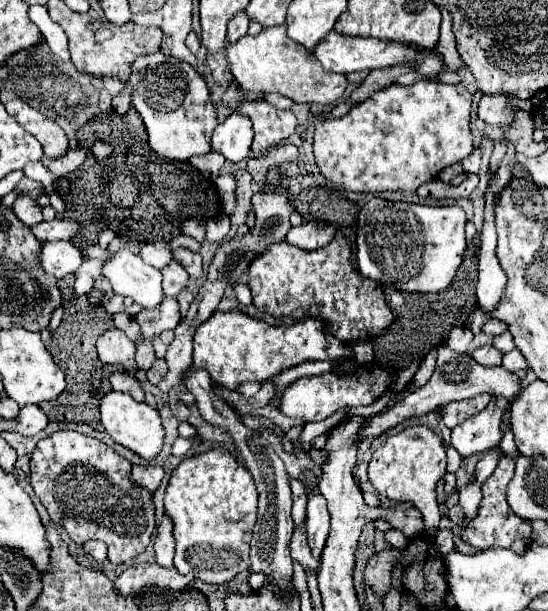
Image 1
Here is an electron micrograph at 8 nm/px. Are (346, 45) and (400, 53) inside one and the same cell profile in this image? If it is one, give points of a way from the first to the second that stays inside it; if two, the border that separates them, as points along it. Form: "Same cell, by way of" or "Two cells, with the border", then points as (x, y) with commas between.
Same cell, by way of (372, 54)

